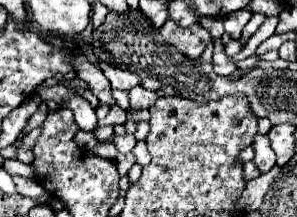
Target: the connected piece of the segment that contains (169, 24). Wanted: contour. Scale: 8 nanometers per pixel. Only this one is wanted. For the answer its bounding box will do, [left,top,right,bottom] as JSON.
[161,18,211,58]

